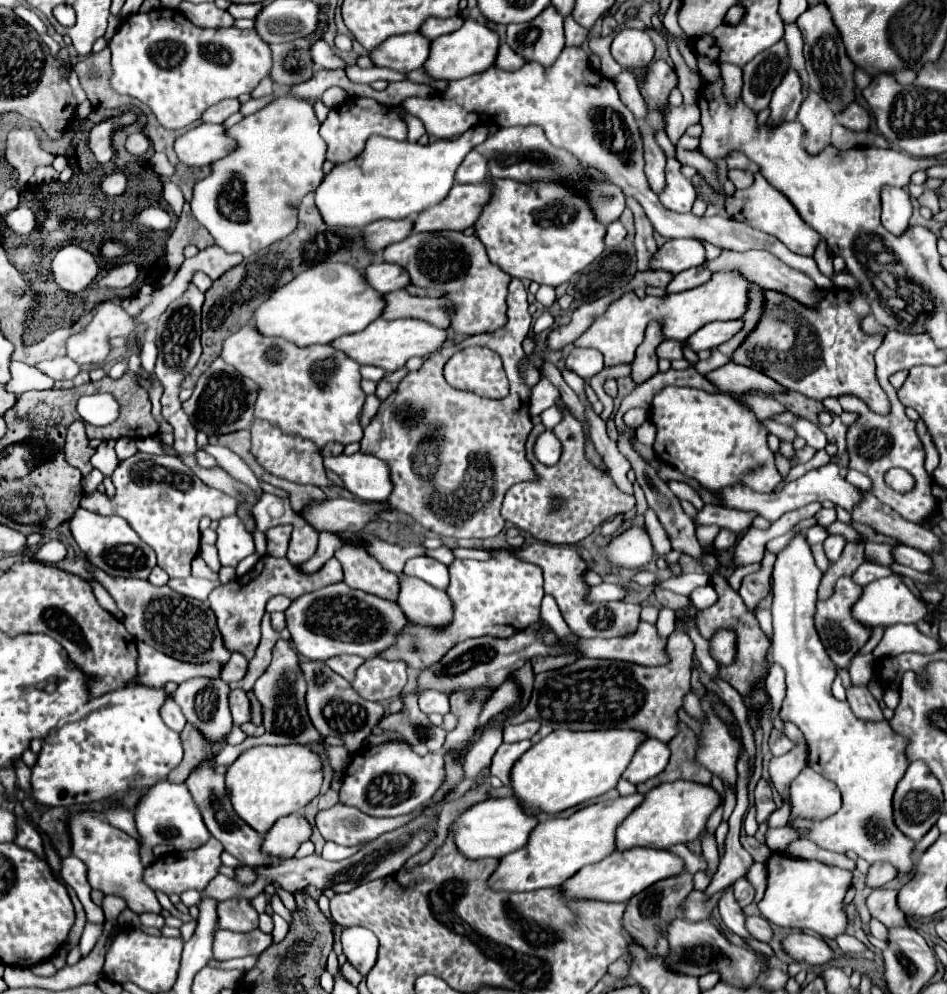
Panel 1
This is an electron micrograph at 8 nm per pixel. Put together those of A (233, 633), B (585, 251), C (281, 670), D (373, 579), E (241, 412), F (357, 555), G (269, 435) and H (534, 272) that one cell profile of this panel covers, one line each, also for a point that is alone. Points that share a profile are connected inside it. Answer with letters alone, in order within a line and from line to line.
A
B H
C
D F
E
G

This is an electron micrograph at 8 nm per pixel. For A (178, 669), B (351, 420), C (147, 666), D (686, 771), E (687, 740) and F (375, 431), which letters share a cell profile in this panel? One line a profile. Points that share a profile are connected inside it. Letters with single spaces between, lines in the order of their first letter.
A C
B
D E
F

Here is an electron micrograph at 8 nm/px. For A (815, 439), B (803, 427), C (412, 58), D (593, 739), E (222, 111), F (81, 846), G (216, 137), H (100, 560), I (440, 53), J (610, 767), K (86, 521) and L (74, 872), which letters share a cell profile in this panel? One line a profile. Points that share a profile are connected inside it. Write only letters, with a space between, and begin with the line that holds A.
A B
C
D J
E
F
G
H K
I
L

